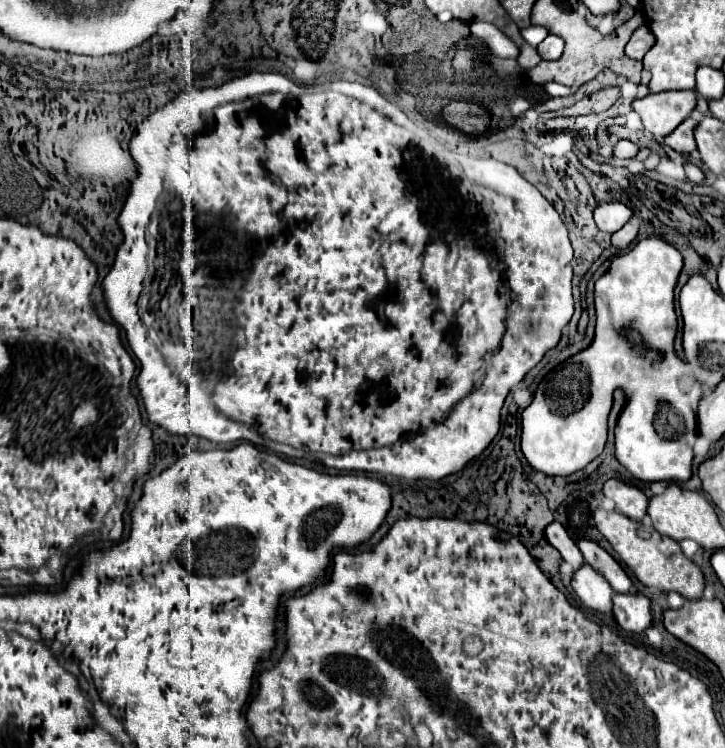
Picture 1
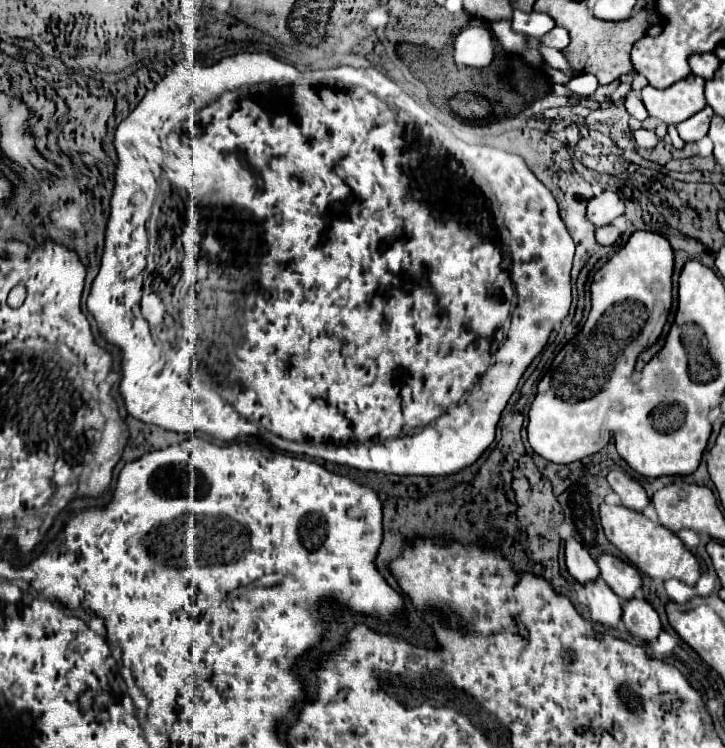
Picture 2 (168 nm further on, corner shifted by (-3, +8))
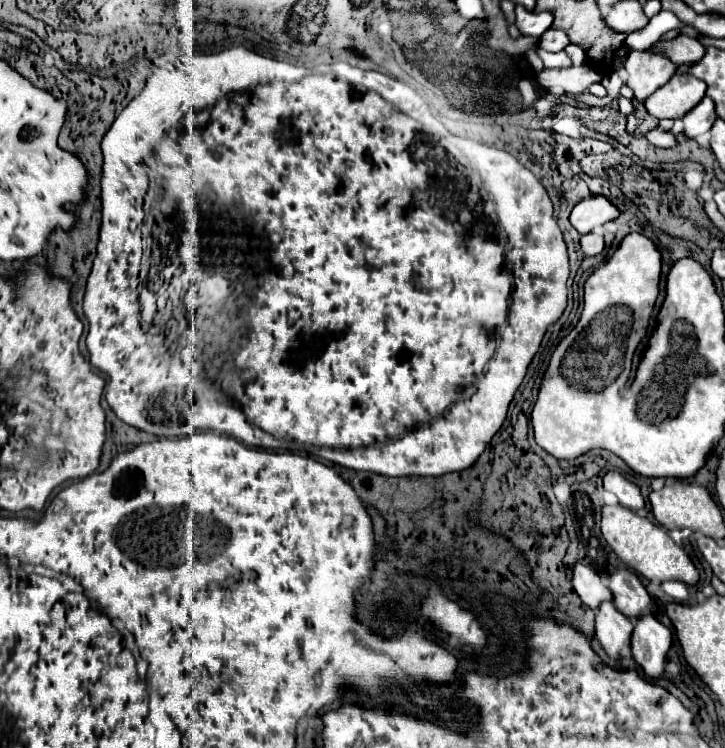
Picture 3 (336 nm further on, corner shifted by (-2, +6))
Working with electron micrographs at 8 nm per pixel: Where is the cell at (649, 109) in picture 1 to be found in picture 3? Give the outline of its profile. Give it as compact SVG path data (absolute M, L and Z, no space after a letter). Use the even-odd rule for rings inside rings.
M676 73L664 87L644 99L644 107L656 119L682 119L706 95L706 85L690 73Z

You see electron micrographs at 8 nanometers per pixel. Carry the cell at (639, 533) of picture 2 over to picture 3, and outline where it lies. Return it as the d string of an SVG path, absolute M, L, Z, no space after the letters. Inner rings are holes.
M622 505L604 507L602 509L602 535L604 535L606 543L614 549L614 553L638 575L642 575L650 581L652 579L656 579L656 581L676 579L676 581L684 581L688 585L698 583L698 571L696 571L692 559L686 555L686 551L682 547L678 547L662 527L636 515L634 511L626 509Z

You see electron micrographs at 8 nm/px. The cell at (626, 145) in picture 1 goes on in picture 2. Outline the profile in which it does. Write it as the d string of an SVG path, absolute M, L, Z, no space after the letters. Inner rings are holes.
M639 129L639 131L633 131L633 137L637 141L637 145L645 147L645 149L653 149L657 145L657 135L655 131L649 131L649 129Z

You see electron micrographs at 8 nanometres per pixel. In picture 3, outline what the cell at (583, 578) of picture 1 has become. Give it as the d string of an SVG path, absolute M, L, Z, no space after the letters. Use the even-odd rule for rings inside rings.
M602 601L596 609L596 637L602 643L604 651L612 657L618 657L624 645L630 645L632 621L626 619L612 601Z

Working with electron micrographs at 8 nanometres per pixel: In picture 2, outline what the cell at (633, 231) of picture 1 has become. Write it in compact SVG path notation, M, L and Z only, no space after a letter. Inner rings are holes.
M605 225L595 231L595 239L599 245L613 245L619 239L619 231L613 225Z

